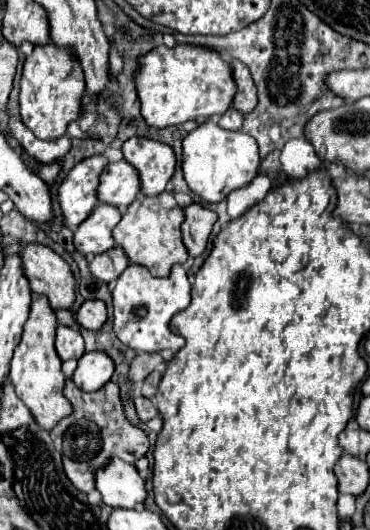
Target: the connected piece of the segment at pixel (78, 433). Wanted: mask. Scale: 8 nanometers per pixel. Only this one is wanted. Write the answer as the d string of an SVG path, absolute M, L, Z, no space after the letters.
M73 380L65 382L65 398L73 404L73 414L63 418L49 434L53 438L55 448L63 456L65 474L73 482L73 486L81 492L89 492L95 488L95 472L107 464L111 458L121 458L129 464L145 456L149 448L149 440L143 430L131 426L123 414L123 404L119 398L119 386L115 382L105 384L97 392L85 392L75 386Z

